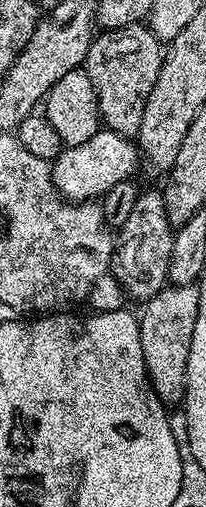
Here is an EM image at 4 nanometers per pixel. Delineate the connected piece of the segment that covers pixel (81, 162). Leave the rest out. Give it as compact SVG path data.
M102 128L86 144L77 146L65 146L64 151L57 156L56 161L51 163L52 179L56 185L56 190L60 197L69 202L87 202L99 199L105 194L109 194L114 188L114 184L127 182L133 177L132 169L138 166L138 146L131 138L124 138L121 134L116 134L113 130Z

